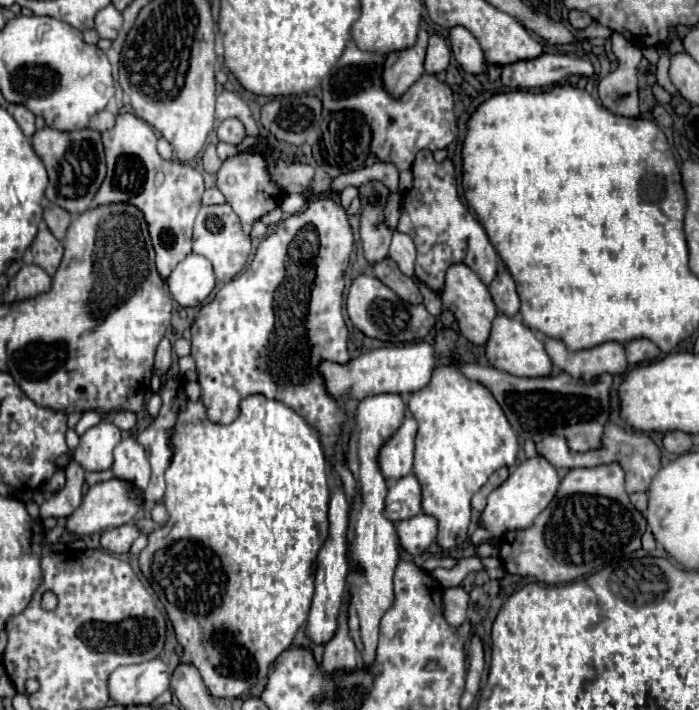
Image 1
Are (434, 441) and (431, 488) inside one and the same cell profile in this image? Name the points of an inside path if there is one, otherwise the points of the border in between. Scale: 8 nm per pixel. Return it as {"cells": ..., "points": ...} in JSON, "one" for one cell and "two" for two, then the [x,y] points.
{"cells":"one","points":[[434,464]]}

